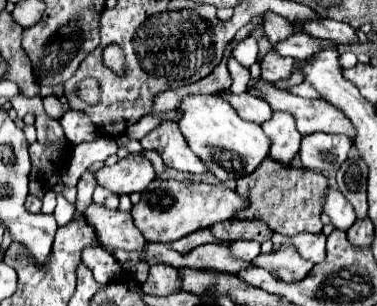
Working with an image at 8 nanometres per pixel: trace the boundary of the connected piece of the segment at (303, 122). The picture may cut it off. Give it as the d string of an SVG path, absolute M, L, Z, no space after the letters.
M256 79L254 89L262 91L262 97L268 101L272 111L290 113L296 121L296 129L302 135L324 131L354 137L354 127L350 125L346 115L324 99L302 99L264 79Z

